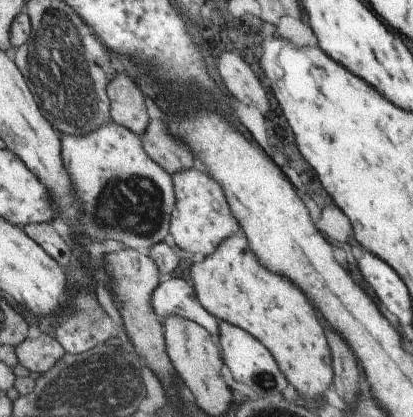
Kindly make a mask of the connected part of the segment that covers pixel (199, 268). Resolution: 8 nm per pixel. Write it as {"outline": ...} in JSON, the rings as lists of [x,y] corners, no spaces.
{"outline":[[[233,235],[225,239],[213,255],[209,255],[201,262],[192,264],[190,275],[194,282],[195,291],[201,301],[201,305],[217,316],[220,320],[229,321],[253,334],[263,345],[268,346],[280,365],[281,371],[289,380],[289,383],[296,389],[301,398],[307,400],[317,400],[325,397],[323,393],[329,389],[333,383],[333,359],[331,359],[331,349],[325,337],[325,329],[309,303],[307,295],[285,275],[273,273],[267,267],[259,263],[255,253],[249,247],[249,241],[245,235]]]}

